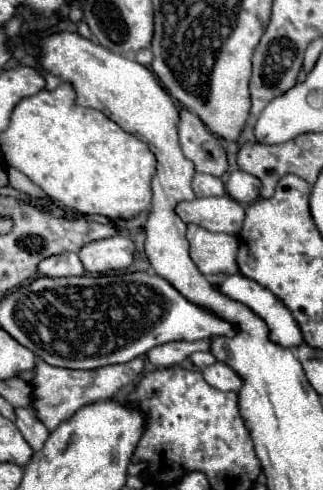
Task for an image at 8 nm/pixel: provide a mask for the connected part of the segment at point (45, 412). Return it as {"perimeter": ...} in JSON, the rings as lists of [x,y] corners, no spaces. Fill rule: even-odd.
{"perimeter":[[[133,359],[123,365],[107,365],[91,371],[75,371],[63,367],[51,367],[45,361],[37,361],[31,379],[31,409],[35,411],[37,419],[53,431],[59,423],[67,421],[79,407],[87,403],[95,403],[101,399],[111,399],[123,385],[131,383],[143,369],[143,359]]]}

